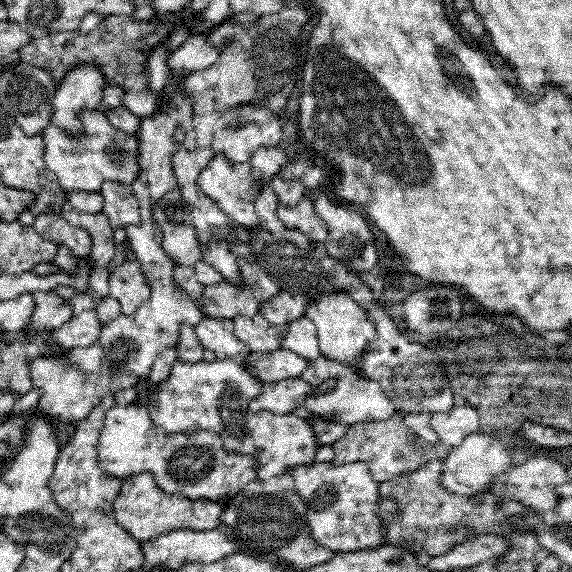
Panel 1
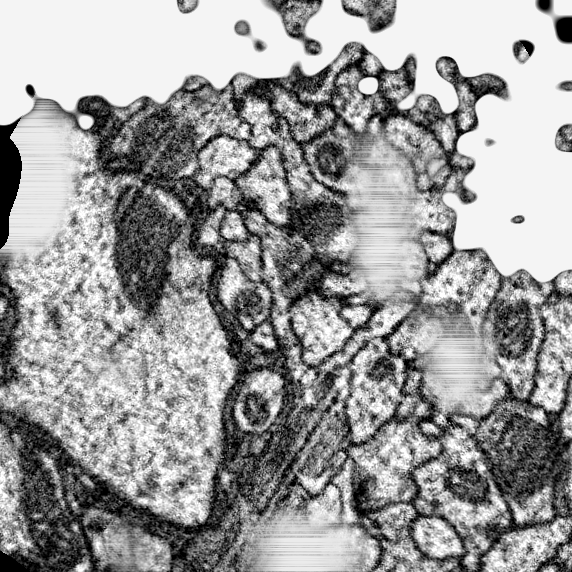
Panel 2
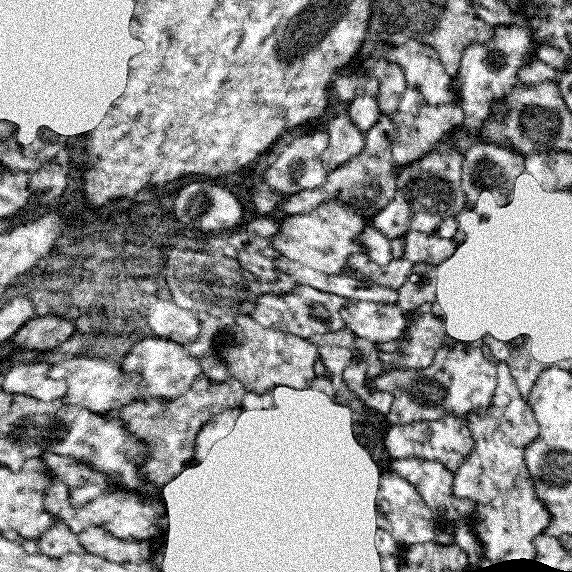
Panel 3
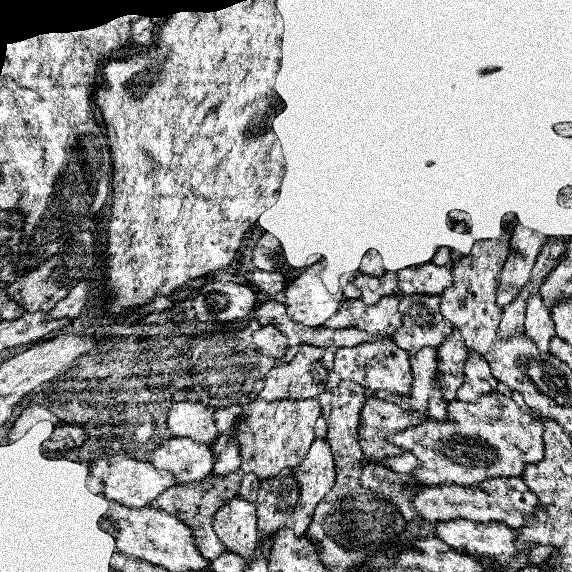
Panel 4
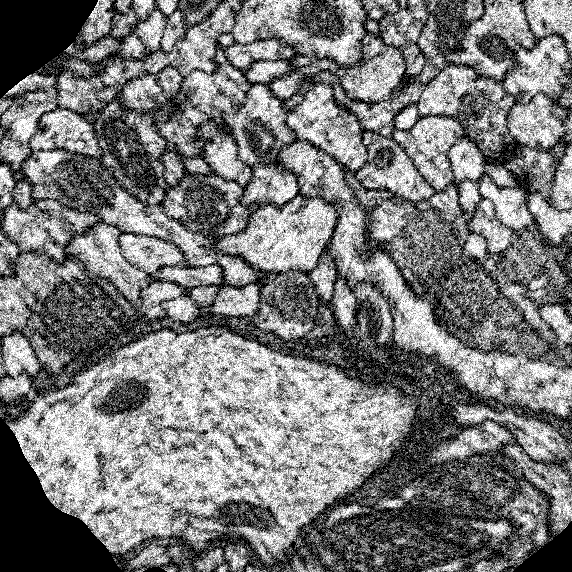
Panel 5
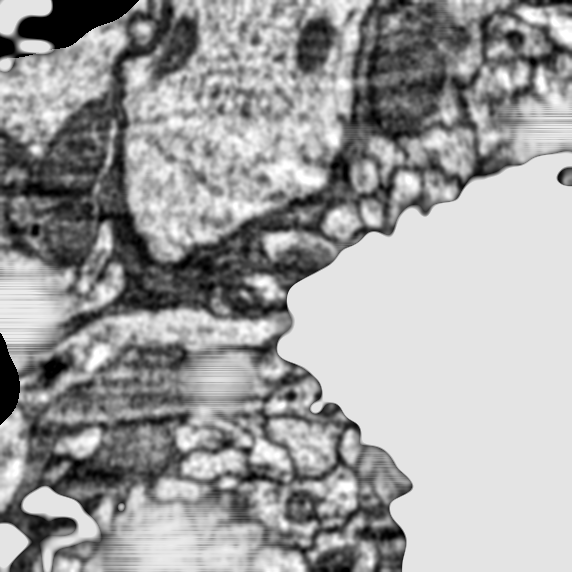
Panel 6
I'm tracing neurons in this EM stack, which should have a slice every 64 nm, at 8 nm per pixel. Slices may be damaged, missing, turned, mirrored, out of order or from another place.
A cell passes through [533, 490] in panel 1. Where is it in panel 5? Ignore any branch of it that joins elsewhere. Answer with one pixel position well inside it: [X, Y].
[557, 225]

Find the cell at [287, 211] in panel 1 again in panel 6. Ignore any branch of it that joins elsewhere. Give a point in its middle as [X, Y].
[344, 223]

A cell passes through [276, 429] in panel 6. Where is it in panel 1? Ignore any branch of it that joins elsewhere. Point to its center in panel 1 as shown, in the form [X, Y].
[393, 452]

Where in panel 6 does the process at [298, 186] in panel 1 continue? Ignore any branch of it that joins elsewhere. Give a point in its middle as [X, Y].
[373, 210]

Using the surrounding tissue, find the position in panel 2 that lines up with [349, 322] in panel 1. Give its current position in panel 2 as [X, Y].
[314, 340]

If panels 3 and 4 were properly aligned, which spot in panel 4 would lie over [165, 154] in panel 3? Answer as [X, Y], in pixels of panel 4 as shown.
[167, 270]

